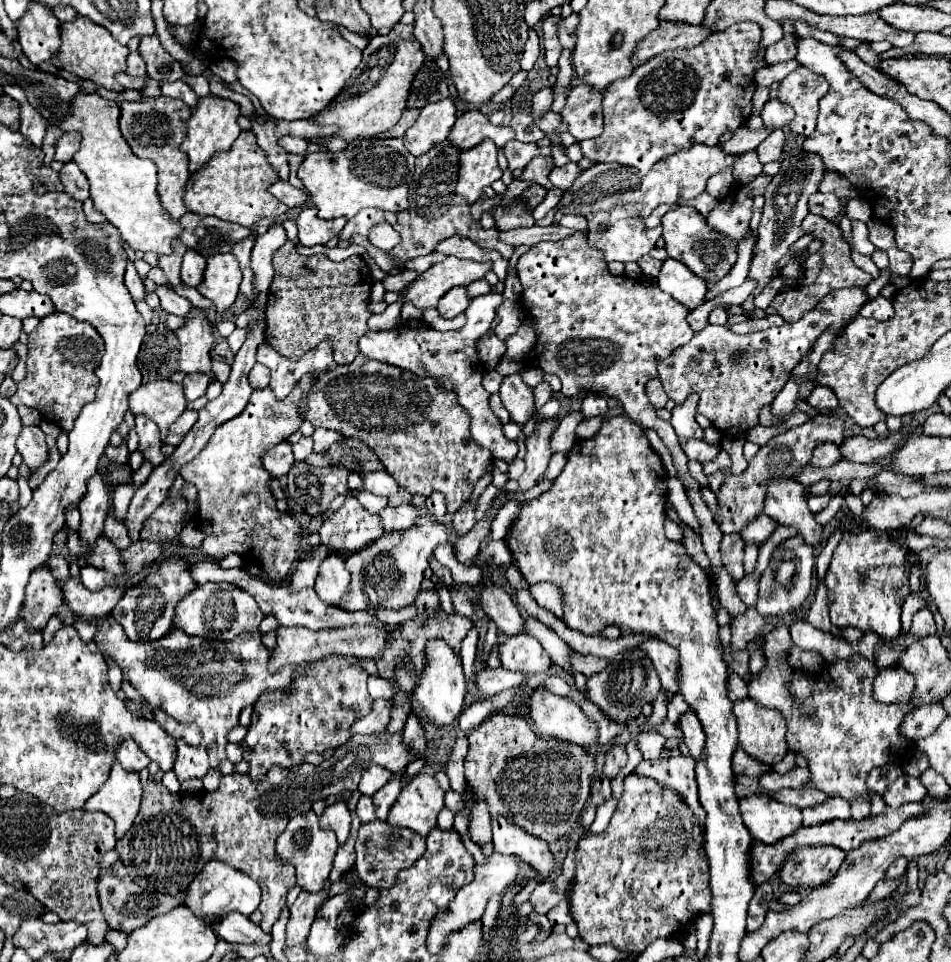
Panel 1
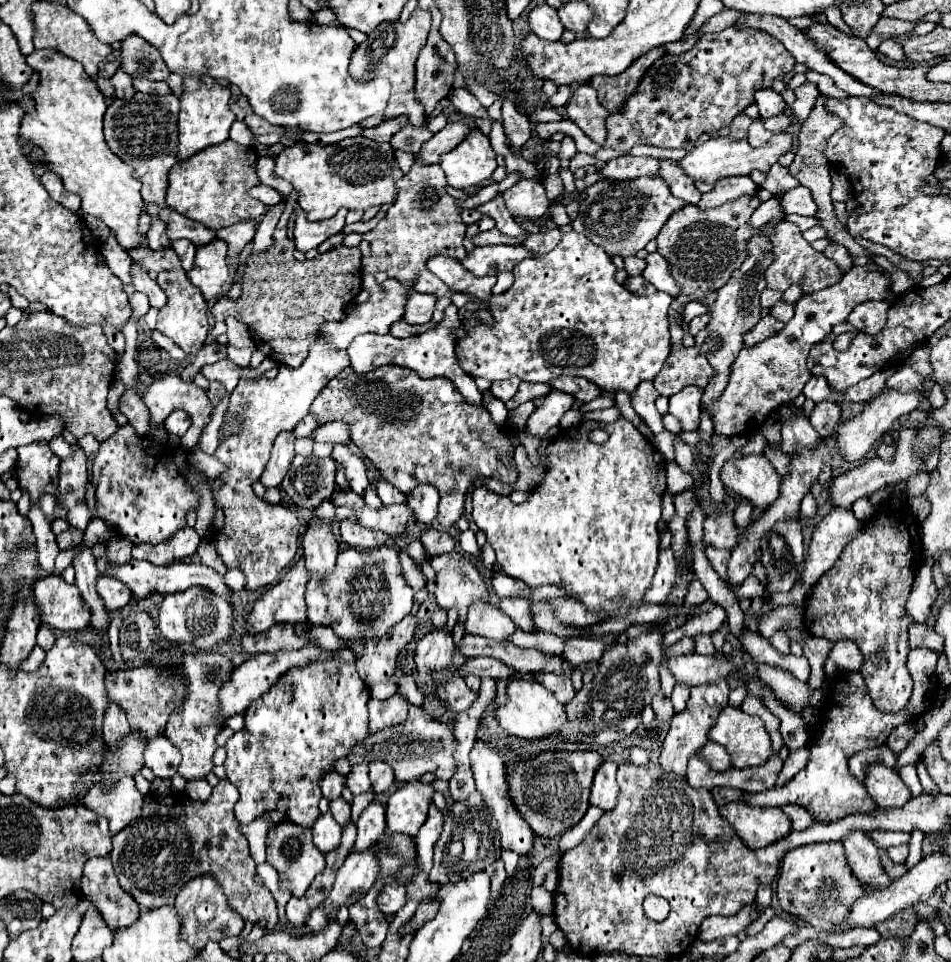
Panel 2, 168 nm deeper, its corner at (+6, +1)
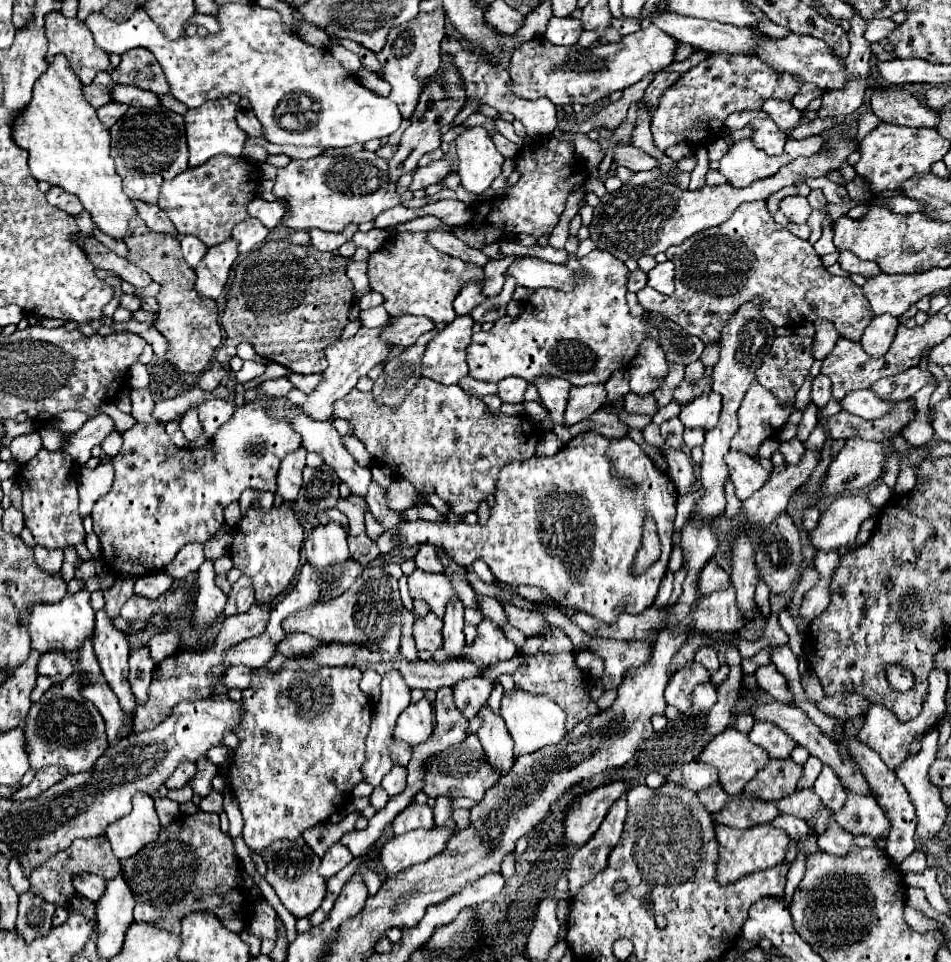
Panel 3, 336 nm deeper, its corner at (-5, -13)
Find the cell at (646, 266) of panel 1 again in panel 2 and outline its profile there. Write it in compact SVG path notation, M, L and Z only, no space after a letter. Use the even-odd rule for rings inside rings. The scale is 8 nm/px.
M628 256L628 258L624 260L624 270L626 270L628 276L638 276L638 274L642 274L642 268L644 268L644 266L646 266L646 262L640 260L638 256Z

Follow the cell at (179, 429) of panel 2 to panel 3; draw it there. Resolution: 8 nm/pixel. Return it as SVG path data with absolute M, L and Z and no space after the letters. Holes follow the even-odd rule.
M189 410L183 418L181 418L181 432L185 434L185 438L187 440L197 440L199 436L201 436L201 432L203 432L203 428L201 428L201 424L199 424L199 420L197 420L197 412L195 410Z

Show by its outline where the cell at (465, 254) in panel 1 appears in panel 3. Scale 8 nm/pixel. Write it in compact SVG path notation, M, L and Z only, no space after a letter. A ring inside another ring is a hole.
M519 258L511 262L505 274L513 276L517 280L517 286L525 286L529 290L547 286L567 292L573 288L573 272L569 268L539 258Z

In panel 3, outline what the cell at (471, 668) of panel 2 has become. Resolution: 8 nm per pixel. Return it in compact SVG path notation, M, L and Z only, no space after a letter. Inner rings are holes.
M483 676L481 678L461 680L461 684L455 684L453 686L455 704L471 720L477 714L477 710L487 702L487 698L489 698L489 694L491 694L493 688L495 688L495 682L493 680L487 680Z

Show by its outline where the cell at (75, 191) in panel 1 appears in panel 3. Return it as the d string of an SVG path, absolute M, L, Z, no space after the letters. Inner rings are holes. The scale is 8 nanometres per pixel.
M53 186L45 196L47 196L49 204L53 204L53 206L57 206L61 210L69 210L69 206L71 206L71 216L77 216L79 214L79 208L81 206L79 206L77 198L75 196L69 196L69 192L65 192L63 188Z

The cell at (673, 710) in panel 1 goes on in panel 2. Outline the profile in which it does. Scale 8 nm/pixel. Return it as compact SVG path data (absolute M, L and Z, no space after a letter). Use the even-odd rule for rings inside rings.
M676 684L672 692L672 702L674 702L674 712L682 712L686 708L690 696L690 686L686 684Z

